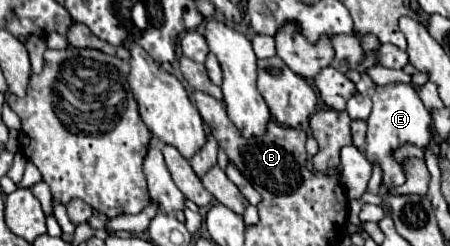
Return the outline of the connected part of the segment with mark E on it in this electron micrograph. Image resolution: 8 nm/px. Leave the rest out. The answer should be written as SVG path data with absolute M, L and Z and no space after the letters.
M388 83L372 91L372 113L368 117L366 131L366 159L382 169L382 189L390 191L406 181L402 165L394 159L394 151L404 145L416 145L424 149L432 139L432 115L424 107L418 95L418 87L410 83Z

